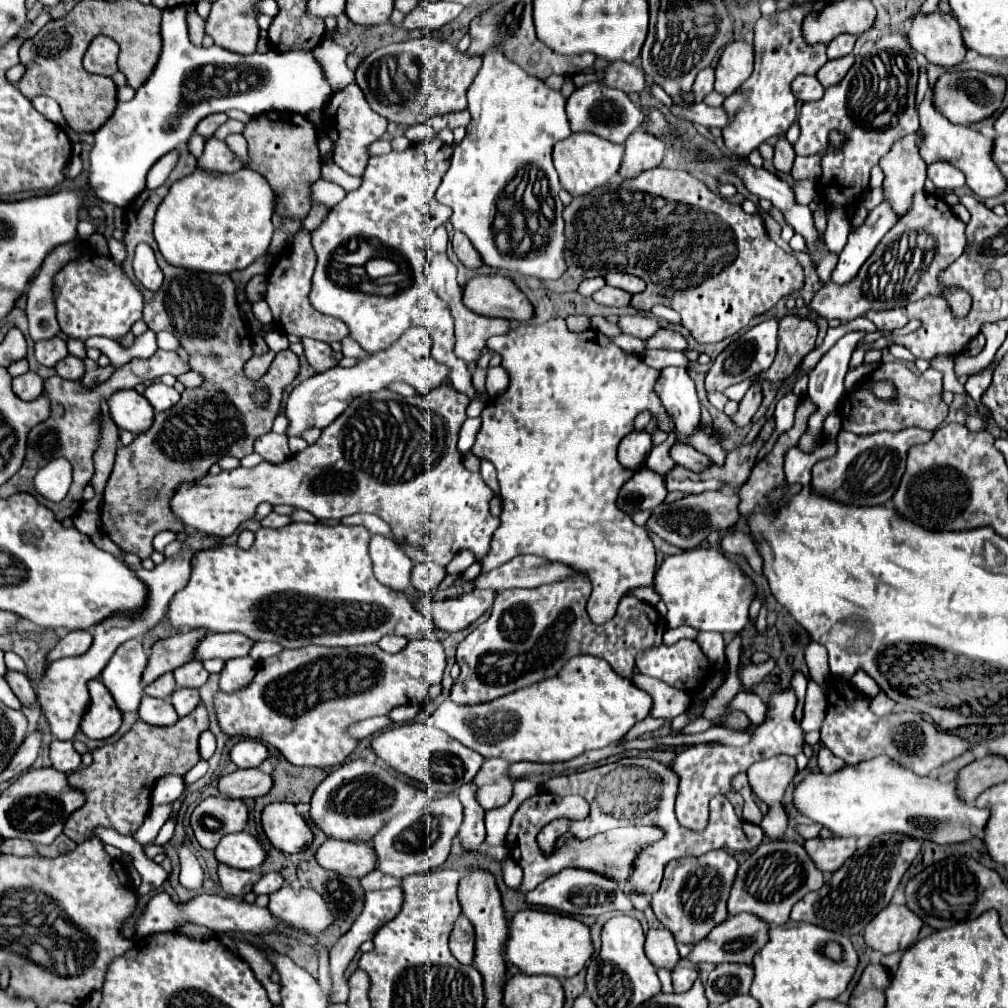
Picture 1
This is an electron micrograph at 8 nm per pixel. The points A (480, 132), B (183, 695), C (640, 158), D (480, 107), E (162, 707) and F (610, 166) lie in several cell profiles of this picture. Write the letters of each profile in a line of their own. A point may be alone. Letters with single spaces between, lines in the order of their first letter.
A D
B
C
E
F

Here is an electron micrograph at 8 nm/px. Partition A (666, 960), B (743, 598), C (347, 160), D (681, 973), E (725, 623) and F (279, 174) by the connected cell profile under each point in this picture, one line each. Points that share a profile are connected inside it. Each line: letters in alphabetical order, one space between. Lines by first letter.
A
B E
C
D
F

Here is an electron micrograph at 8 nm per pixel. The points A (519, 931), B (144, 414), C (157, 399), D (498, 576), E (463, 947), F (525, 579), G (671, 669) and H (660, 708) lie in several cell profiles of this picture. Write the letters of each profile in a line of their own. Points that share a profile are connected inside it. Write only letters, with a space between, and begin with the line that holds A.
A
B
C
D F
E
G
H

